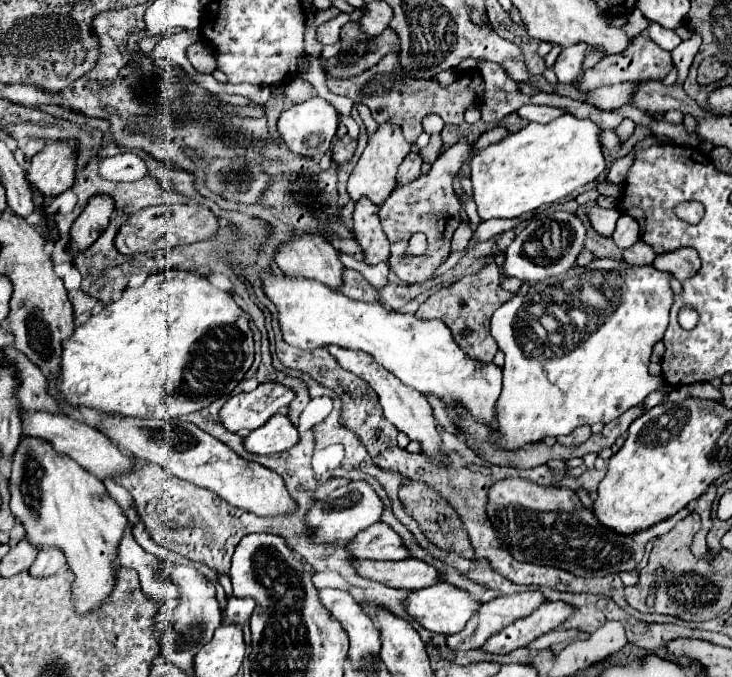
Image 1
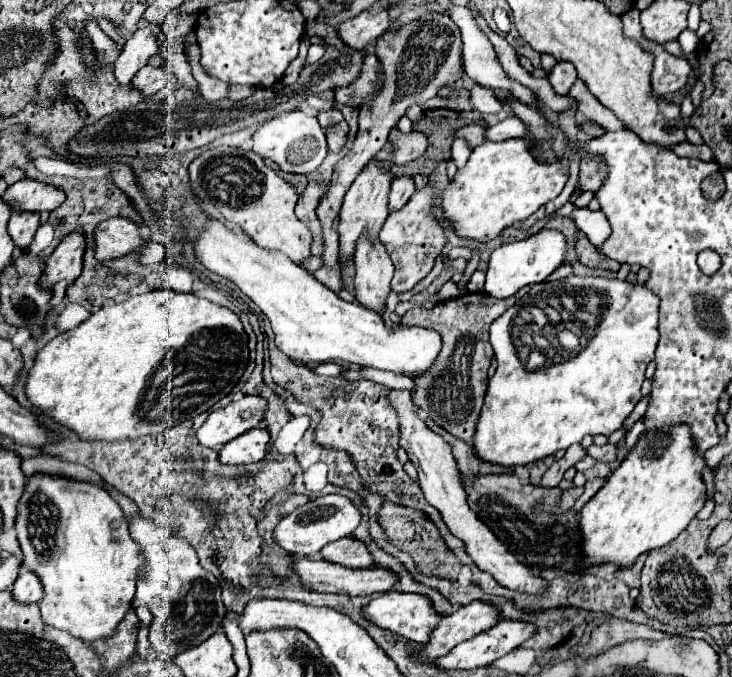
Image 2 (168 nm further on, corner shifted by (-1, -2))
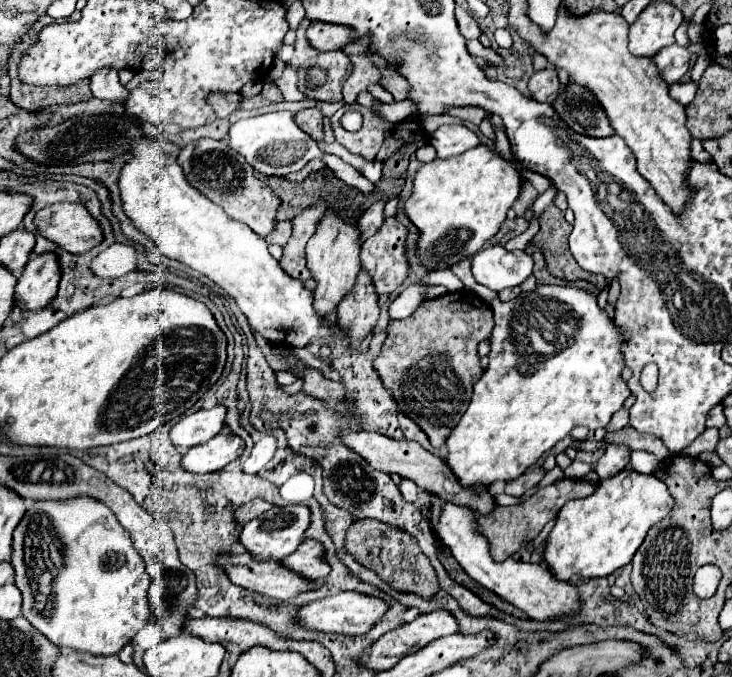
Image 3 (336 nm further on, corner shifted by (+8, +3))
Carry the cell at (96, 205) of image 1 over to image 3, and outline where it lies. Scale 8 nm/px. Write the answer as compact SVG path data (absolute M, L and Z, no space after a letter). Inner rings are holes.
M41 254L27 262L23 274L15 286L15 300L29 312L45 308L57 296L57 286L61 280L59 262L55 254Z

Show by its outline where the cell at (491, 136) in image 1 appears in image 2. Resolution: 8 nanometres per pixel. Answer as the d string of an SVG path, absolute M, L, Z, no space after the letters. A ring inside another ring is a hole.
M466 125L466 127L456 131L456 137L462 137L470 145L470 149L474 149L474 147L478 147L478 145L482 145L486 141L484 131L486 129L480 127L480 125Z

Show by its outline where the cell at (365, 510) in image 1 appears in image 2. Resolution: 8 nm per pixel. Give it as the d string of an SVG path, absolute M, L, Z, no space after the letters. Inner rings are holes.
M322 495L312 499L310 503L298 507L290 515L286 515L278 527L274 529L274 539L280 543L282 549L298 555L298 557L310 557L322 551L324 545L330 541L336 541L340 537L348 537L356 531L356 527L362 521L360 509L344 495Z

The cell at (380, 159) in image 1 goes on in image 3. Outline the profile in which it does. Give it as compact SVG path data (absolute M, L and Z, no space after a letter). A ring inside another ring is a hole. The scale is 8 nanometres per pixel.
M337 212L325 214L325 218L317 224L317 232L307 242L307 268L317 282L313 290L313 308L321 318L327 318L337 304L343 300L345 294L351 292L355 278L359 274L359 230L349 220L343 220Z

